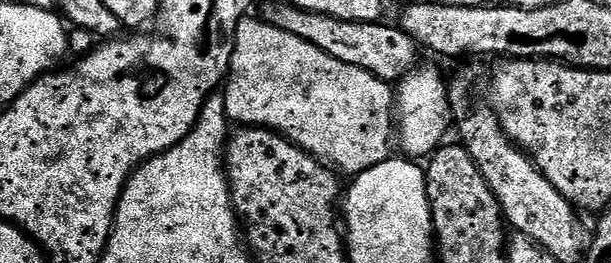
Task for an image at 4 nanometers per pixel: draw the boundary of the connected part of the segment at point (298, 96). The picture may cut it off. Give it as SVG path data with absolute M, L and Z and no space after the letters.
M244 17L235 27L231 65L225 76L228 120L261 127L296 143L336 172L354 177L392 158L393 128L397 123L397 95L392 84L365 69L335 60L316 45L282 31L262 18Z

